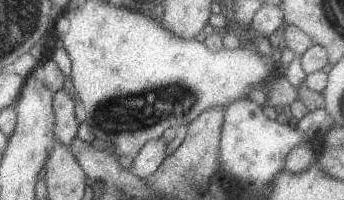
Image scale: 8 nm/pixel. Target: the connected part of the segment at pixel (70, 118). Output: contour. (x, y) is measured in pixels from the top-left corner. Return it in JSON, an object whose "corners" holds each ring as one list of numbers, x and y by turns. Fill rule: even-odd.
{"corners":[[64,89,54,93,54,135,63,144,70,145,72,140,77,137,80,122,75,113,76,103]]}

